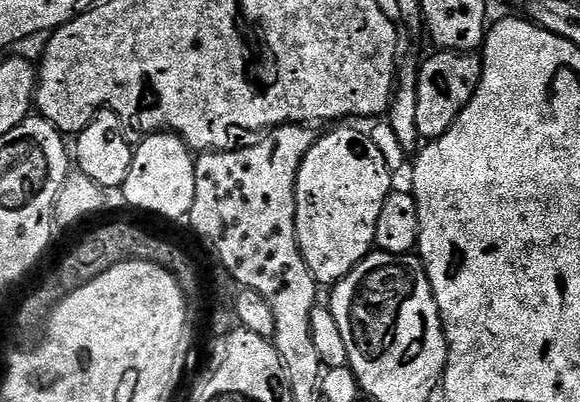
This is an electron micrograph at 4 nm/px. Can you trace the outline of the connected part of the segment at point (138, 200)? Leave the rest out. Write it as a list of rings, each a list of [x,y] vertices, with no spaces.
[[[152,133],[133,149],[133,163],[125,179],[121,196],[135,209],[156,213],[159,217],[183,217],[190,214],[195,194],[195,157],[187,144],[174,133]]]

